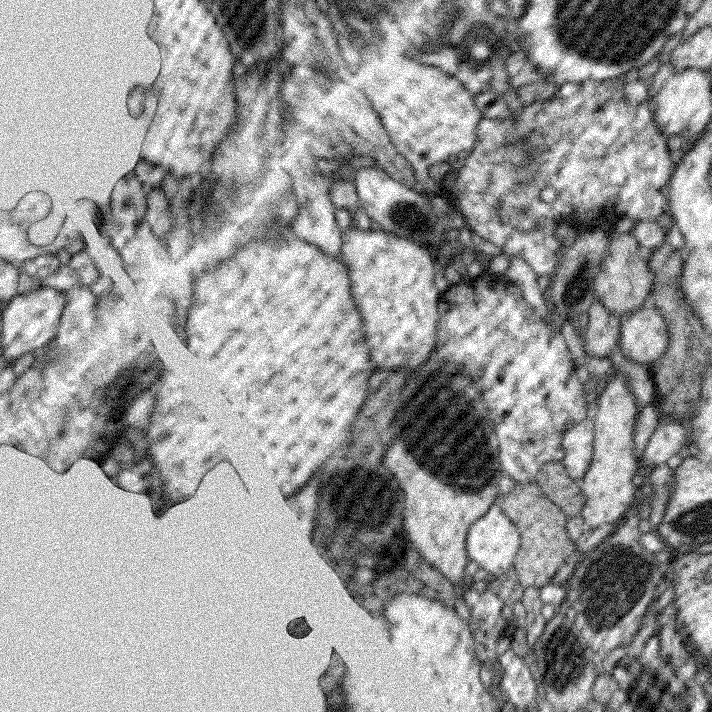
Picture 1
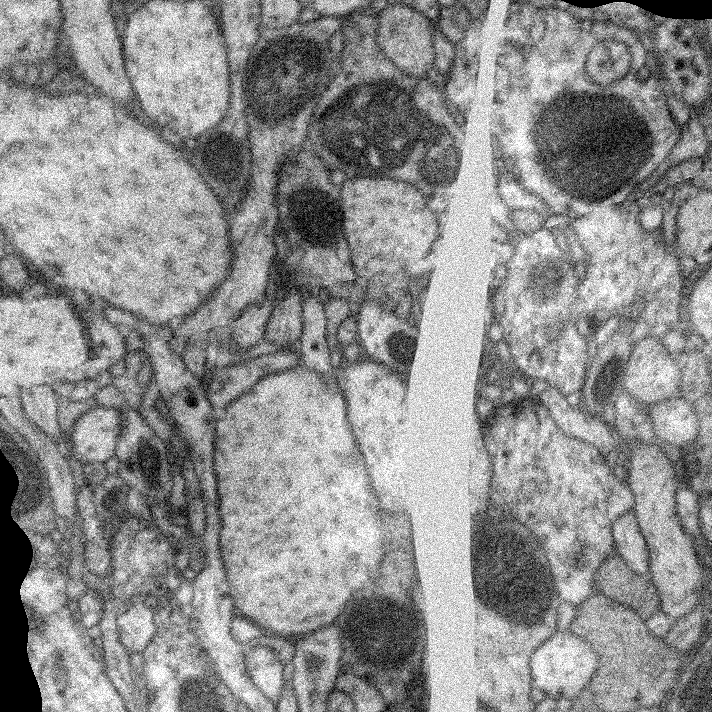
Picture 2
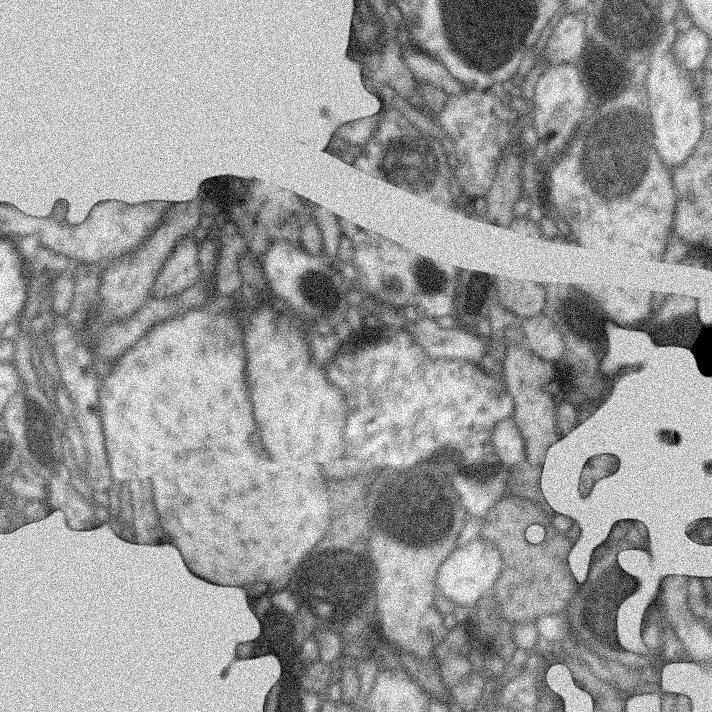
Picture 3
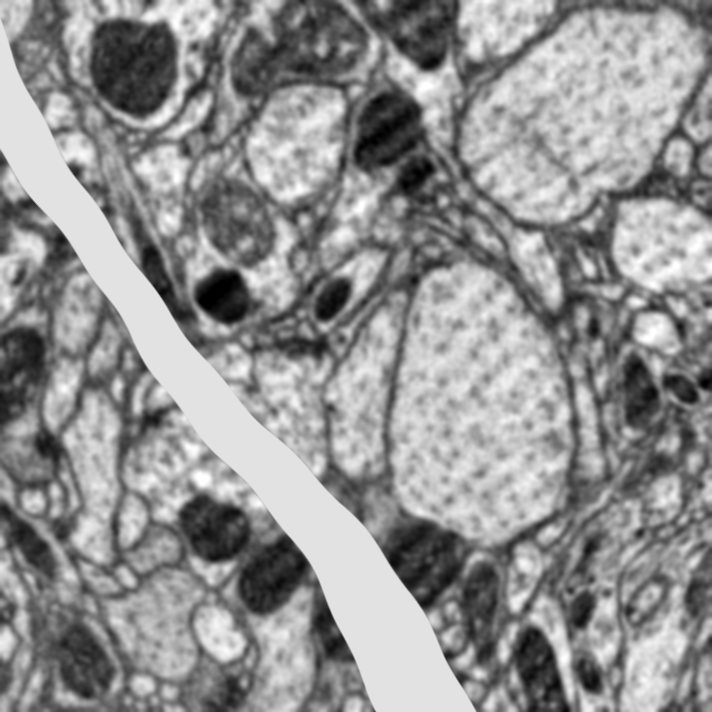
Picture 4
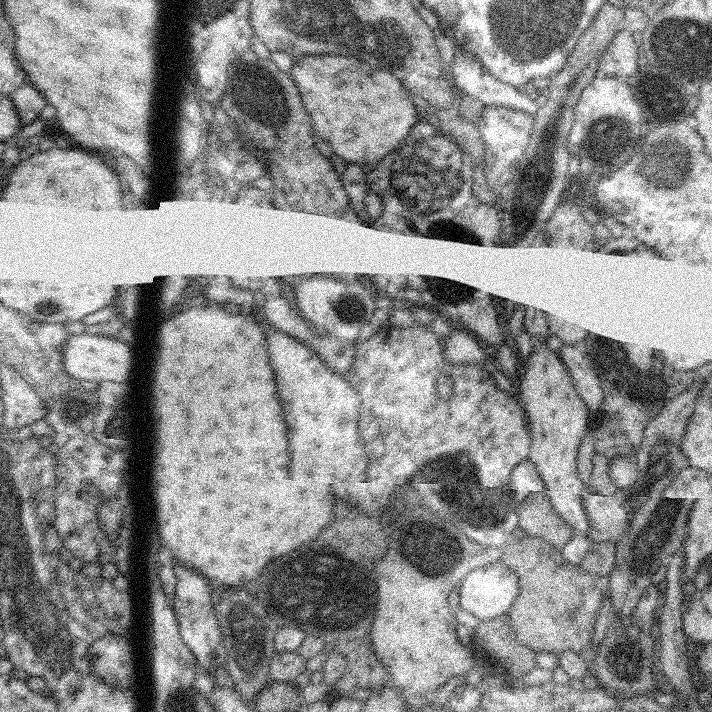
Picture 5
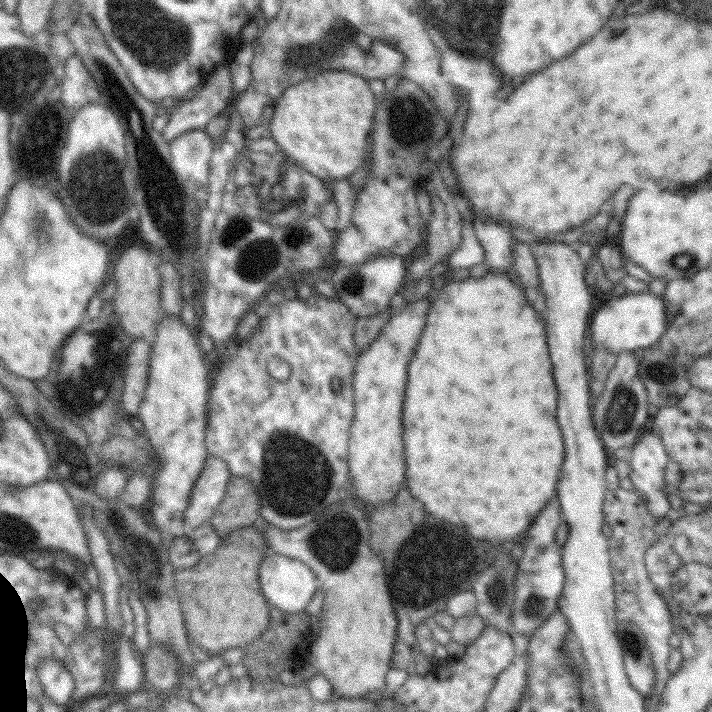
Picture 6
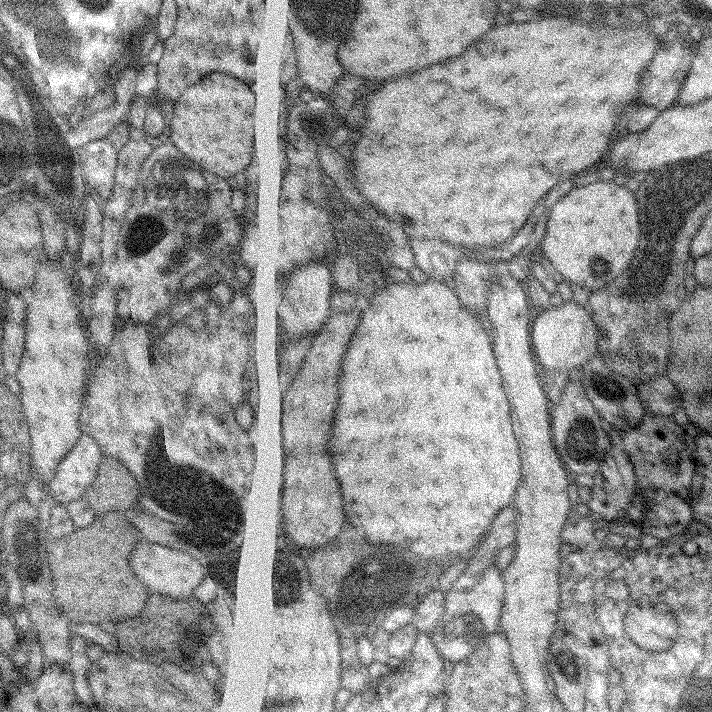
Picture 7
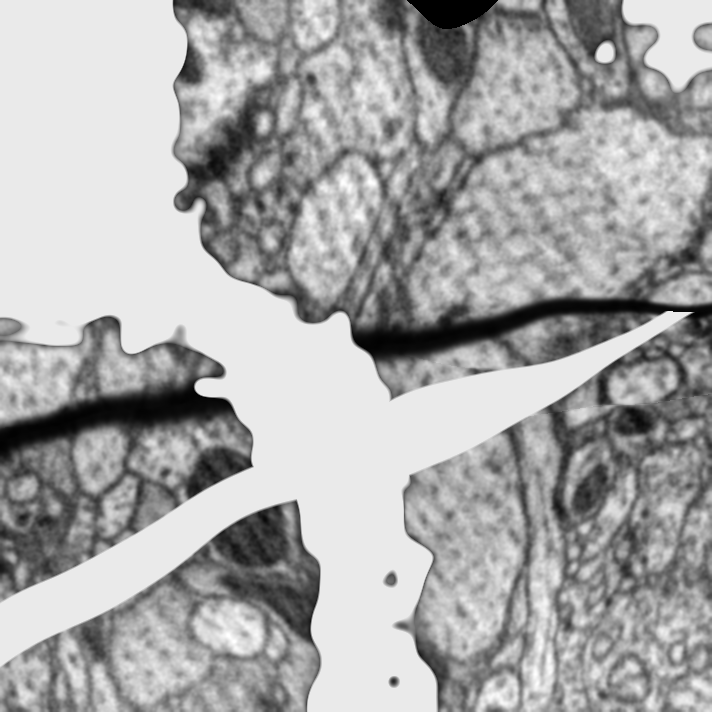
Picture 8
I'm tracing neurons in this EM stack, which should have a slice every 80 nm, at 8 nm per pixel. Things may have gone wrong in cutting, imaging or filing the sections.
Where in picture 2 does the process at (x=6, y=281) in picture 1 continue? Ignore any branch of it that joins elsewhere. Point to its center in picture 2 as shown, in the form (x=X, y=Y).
(x=41, y=402)

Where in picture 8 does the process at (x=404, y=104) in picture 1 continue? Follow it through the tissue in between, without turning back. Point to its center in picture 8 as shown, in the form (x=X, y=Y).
(x=331, y=232)

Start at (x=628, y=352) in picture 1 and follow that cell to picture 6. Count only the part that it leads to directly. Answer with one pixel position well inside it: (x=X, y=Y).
(x=139, y=353)

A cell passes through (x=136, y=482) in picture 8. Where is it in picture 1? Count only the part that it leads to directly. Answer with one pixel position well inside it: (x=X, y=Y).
(x=578, y=444)

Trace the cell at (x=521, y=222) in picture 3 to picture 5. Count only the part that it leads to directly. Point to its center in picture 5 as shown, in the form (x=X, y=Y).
(x=571, y=238)

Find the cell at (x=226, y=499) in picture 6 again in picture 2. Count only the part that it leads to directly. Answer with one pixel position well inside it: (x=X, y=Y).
(x=617, y=581)

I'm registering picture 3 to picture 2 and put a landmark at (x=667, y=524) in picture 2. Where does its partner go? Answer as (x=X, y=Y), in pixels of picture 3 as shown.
(x=540, y=426)

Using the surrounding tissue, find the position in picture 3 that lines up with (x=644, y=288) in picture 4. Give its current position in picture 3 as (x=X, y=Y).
(x=3, y=335)

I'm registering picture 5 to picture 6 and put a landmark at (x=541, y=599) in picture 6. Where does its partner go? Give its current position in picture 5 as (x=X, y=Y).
(x=208, y=652)

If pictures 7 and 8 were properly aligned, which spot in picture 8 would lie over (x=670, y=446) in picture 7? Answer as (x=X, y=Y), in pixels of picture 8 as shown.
(x=683, y=470)

